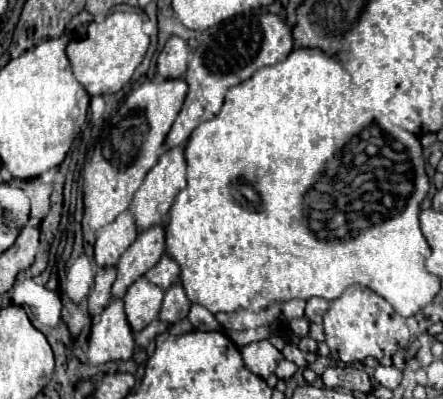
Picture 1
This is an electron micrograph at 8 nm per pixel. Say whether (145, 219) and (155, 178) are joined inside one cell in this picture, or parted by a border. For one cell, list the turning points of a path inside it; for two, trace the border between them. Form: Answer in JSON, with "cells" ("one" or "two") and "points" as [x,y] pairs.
{"cells":"one","points":[[143,195]]}

